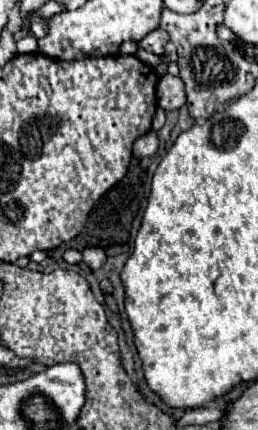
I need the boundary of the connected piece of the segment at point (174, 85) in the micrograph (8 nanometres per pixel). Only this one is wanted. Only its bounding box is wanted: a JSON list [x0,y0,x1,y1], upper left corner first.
[157,73,185,111]

